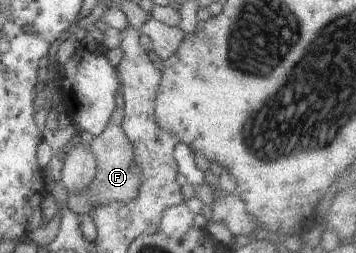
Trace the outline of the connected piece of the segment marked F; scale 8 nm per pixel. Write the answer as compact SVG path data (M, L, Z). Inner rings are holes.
M119 106L114 109L111 119L102 134L92 141L90 150L96 161L96 176L88 191L82 191L79 195L71 195L67 200L67 209L73 214L89 215L93 207L112 201L134 200L140 186L140 171L134 160L134 151L121 127L124 118L124 110Z

